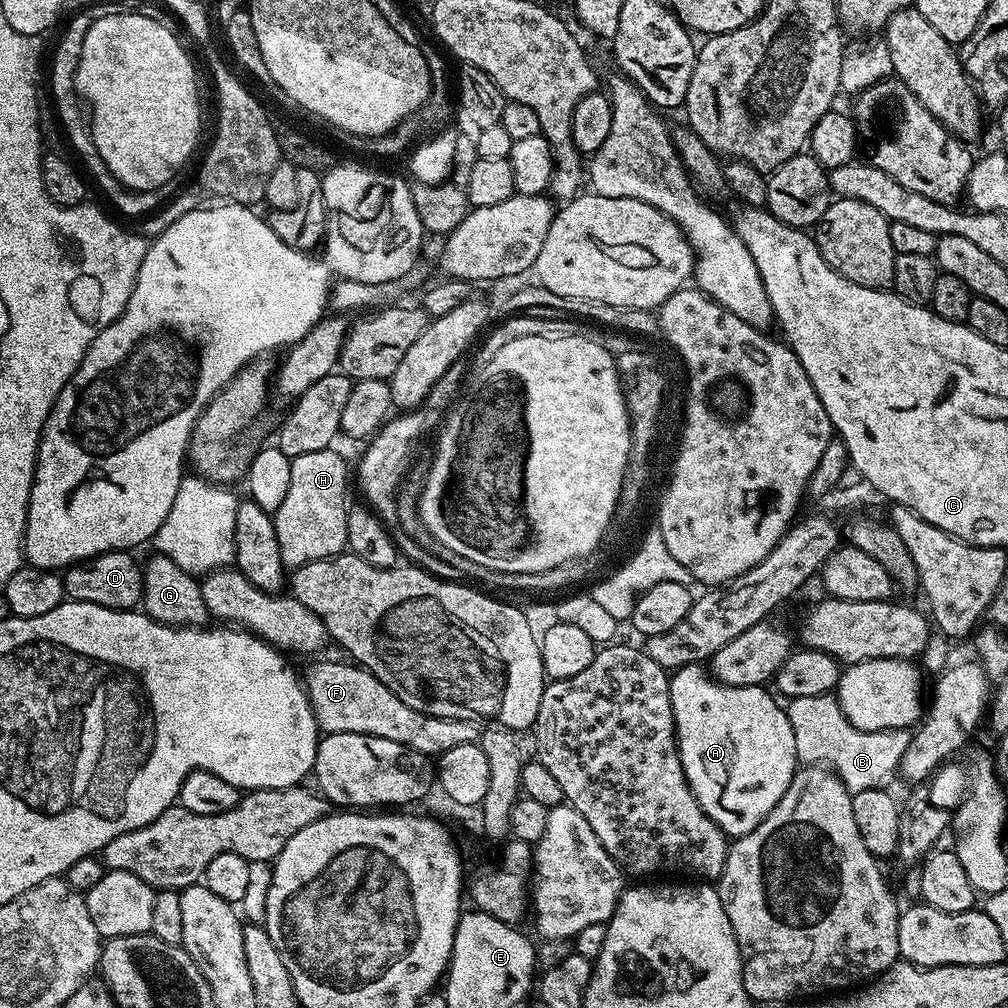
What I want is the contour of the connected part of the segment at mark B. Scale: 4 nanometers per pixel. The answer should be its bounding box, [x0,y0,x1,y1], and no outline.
[786,695,912,793]

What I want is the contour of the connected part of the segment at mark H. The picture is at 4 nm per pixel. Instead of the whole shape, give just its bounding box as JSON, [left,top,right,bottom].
[272,447,350,570]

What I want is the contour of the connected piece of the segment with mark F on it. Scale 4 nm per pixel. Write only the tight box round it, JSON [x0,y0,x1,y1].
[303,660,481,758]

